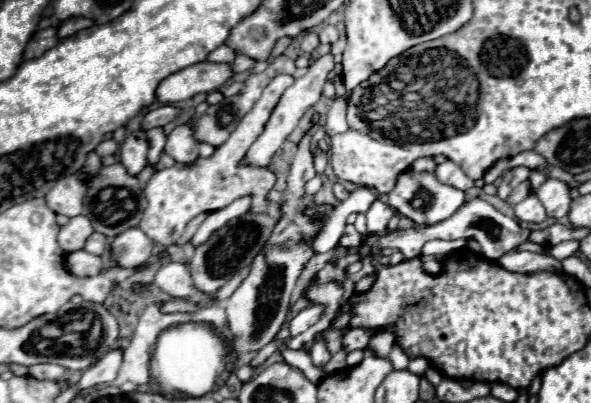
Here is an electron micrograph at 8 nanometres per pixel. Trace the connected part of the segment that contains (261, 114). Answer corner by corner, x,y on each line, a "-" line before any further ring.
276,76
262,92
260,100
254,104
254,108
240,120
238,128
230,134
230,138
216,148
214,156
210,158
198,158
196,164
174,164
172,168
158,170
148,186
144,188
148,206
144,210
144,216
138,224
138,228
148,234
156,244
168,248
170,244
178,242
182,230
186,224
198,216
200,212
212,212
226,208
230,202
234,202
240,196
250,194
252,196
252,212
266,212
268,202
266,194
272,190
276,176
268,168
250,168
250,166
238,166
244,158
244,152
250,148
252,140
260,136
264,130
264,124
268,122
268,116
272,114
274,106
278,104
282,92
294,84
292,76

